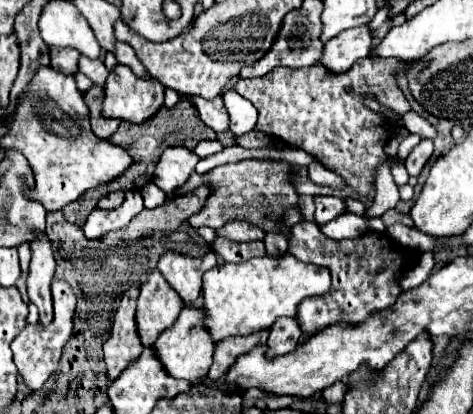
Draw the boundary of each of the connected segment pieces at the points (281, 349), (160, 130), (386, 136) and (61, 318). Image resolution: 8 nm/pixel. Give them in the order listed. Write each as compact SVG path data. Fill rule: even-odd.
M278 318L270 328L268 350L272 350L272 354L288 354L298 346L300 334L302 330L294 318Z
M180 98L176 106L168 108L168 106L162 106L152 118L148 118L148 122L144 124L132 124L132 122L122 122L120 128L116 130L116 134L112 134L110 142L118 144L118 146L126 146L126 150L132 154L134 158L134 166L124 172L120 178L112 180L108 186L100 186L100 192L88 192L88 198L84 196L82 200L88 200L86 204L88 206L94 206L94 202L112 192L112 190L132 190L134 186L144 186L146 182L152 180L152 174L154 174L154 168L156 168L156 162L160 160L160 154L168 148L168 146L188 146L190 150L196 148L196 144L200 140L216 140L216 132L208 130L208 126L204 126L200 122L200 116L198 116L198 110L194 108L194 104L188 100L188 98ZM198 134L206 134L206 136L198 136ZM92 202L92 204L90 204Z
M360 58L348 72L332 74L326 66L310 68L278 66L262 78L238 78L234 90L248 98L258 108L256 128L272 138L284 140L292 148L302 148L334 170L360 196L368 196L374 188L374 172L386 162L384 146L392 136L392 124L382 112L374 112L364 104L366 96L374 96L384 108L396 114L406 114L410 102L402 94L396 72L414 66L418 60L398 58Z
M54 278L52 280L52 300L54 300L54 322L52 326L44 328L44 326L26 326L20 336L14 338L12 350L14 350L14 364L20 372L20 376L24 378L26 386L32 390L38 390L44 386L44 382L52 376L52 372L58 368L60 356L62 356L62 348L64 344L70 340L70 336L74 334L74 308L76 308L76 294L72 292L72 288L68 286L68 282Z

